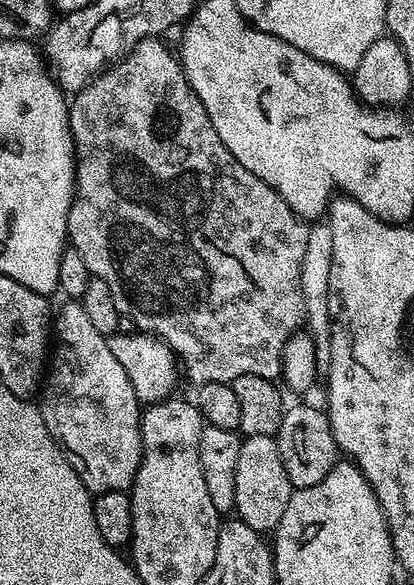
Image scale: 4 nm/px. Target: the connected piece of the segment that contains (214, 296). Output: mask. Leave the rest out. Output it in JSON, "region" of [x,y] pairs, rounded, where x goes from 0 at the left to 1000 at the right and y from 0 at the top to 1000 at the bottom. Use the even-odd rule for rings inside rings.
{"region":[[[367,65],[367,67],[362,67],[362,68],[343,68],[343,70],[341,70],[341,72],[331,72],[331,74],[329,74],[329,75],[324,75],[324,79],[321,79],[321,80],[319,80],[319,82],[316,82],[316,85],[314,85],[314,89],[309,89],[309,91],[307,91],[307,94],[304,94],[304,96],[300,96],[300,97],[297,97],[297,101],[295,101],[295,103],[290,103],[290,104],[285,104],[285,106],[280,106],[280,108],[275,108],[275,109],[271,109],[271,111],[266,111],[266,115],[261,115],[261,116],[258,116],[258,118],[256,118],[256,120],[251,120],[251,121],[246,121],[246,123],[242,123],[242,125],[239,125],[239,128],[237,128],[237,130],[232,130],[232,132],[229,132],[229,135],[225,135],[225,137],[217,137],[217,140],[215,140],[215,142],[210,142],[210,145],[208,145],[208,147],[203,147],[203,150],[198,150],[198,154],[196,154],[196,156],[193,156],[193,157],[186,157],[186,159],[179,159],[179,164],[176,164],[176,169],[174,169],[174,171],[171,171],[171,173],[169,173],[169,178],[167,178],[167,190],[169,190],[169,193],[171,193],[171,234],[174,234],[174,236],[176,236],[176,250],[179,250],[179,251],[181,251],[181,335],[179,335],[179,337],[176,337],[176,340],[174,340],[174,342],[171,342],[171,350],[169,350],[169,352],[167,352],[167,366],[164,366],[164,368],[162,368],[162,407],[164,407],[164,412],[167,412],[167,417],[169,417],[169,422],[171,422],[171,424],[174,424],[174,426],[176,426],[176,429],[181,429],[181,431],[184,431],[184,432],[186,432],[186,434],[196,434],[196,441],[198,441],[198,443],[200,443],[200,446],[205,446],[205,455],[208,455],[208,456],[210,456],[210,460],[215,460],[215,462],[217,462],[217,465],[220,465],[220,470],[222,470],[222,474],[227,474],[227,477],[232,477],[232,479],[242,479],[242,480],[244,480],[244,482],[254,482],[254,489],[263,489],[263,497],[268,497],[268,499],[271,499],[271,503],[273,503],[273,516],[283,516],[283,530],[285,530],[285,532],[287,532],[287,537],[290,537],[290,540],[309,540],[309,542],[312,542],[312,544],[316,544],[316,545],[319,545],[319,550],[321,550],[321,552],[326,552],[326,559],[329,559],[329,562],[333,562],[333,566],[336,566],[336,568],[338,568],[338,569],[345,569],[345,571],[362,571],[362,573],[370,573],[370,574],[379,574],[379,576],[384,576],[384,579],[389,579],[389,581],[396,581],[396,583],[399,583],[399,585],[401,585],[401,588],[406,588],[406,591],[408,591],[408,593],[411,593],[411,595],[413,595],[413,600],[415,600],[415,602],[420,602],[420,603],[423,603],[423,607],[425,607],[425,610],[428,610],[428,615],[430,615],[430,621],[432,621],[432,622],[435,622],[435,624],[437,624],[437,636],[440,636],[440,641],[442,641],[442,643],[444,643],[444,644],[449,644],[449,648],[452,648],[452,643],[454,643],[454,646],[457,646],[457,648],[461,648],[461,650],[464,650],[464,653],[466,653],[466,656],[464,656],[464,658],[471,658],[471,660],[478,660],[478,658],[483,658],[483,656],[502,656],[502,655],[505,655],[505,653],[534,653],[534,655],[536,655],[536,656],[556,656],[556,655],[558,655],[558,651],[563,651],[563,650],[570,650],[570,648],[572,648],[572,646],[582,646],[582,639],[621,639],[621,646],[640,646],[640,648],[643,648],[643,650],[659,650],[659,651],[671,651],[671,650],[674,650],[674,648],[676,648],[676,643],[679,643],[679,638],[681,638],[681,632],[684,632],[684,600],[686,600],[686,598],[688,598],[688,591],[691,591],[691,590],[693,590],[693,586],[696,586],[696,585],[698,585],[698,578],[700,578],[700,576],[703,576],[703,574],[708,574],[708,573],[713,573],[713,569],[715,569],[715,568],[720,568],[720,566],[725,566],[725,562],[729,562],[729,561],[732,561],[732,559],[734,559],[734,554],[737,554],[737,549],[739,549],[739,545],[742,545],[742,540],[739,540],[739,523],[737,523],[737,509],[732,509],[732,508],[729,508],[729,489],[727,489],[727,455],[729,455],[729,448],[732,448],[732,446],[734,446],[734,443],[737,443],[737,424],[739,424],[739,422],[742,422],[742,419],[744,419],[744,412],[746,412],[746,400],[749,400],[749,388],[744,388],[744,385],[742,385],[742,383],[739,383],[739,381],[732,381],[732,379],[717,379],[717,371],[715,371],[715,366],[713,366],[713,361],[710,361],[710,359],[705,359],[705,357],[703,357],[703,354],[700,354],[700,352],[698,352],[698,345],[688,345],[688,338],[679,338],[679,332],[669,332],[669,325],[659,325],[659,318],[650,318],[650,316],[647,316],[647,315],[643,315],[643,313],[640,313],[640,311],[630,311],[630,304],[621,304],[621,297],[611,297],[611,291],[592,291],[592,284],[582,284],[582,277],[572,277],[572,270],[563,270],[563,263],[553,263],[553,256],[551,256],[551,255],[548,255],[548,251],[546,251],[546,250],[543,250],[543,243],[534,243],[534,236],[524,236],[524,222],[514,222],[514,209],[505,209],[505,195],[495,195],[495,181],[493,181],[493,179],[490,179],[490,176],[488,176],[488,174],[486,174],[486,168],[476,168],[476,161],[473,161],[473,159],[471,159],[471,157],[469,157],[469,154],[466,154],[466,152],[461,152],[461,149],[459,149],[459,147],[457,147],[457,140],[454,140],[454,138],[452,138],[452,130],[449,130],[449,128],[447,128],[447,125],[442,125],[442,111],[440,111],[440,108],[437,108],[437,104],[435,104],[435,101],[432,101],[432,97],[430,97],[430,94],[425,94],[425,91],[423,91],[423,89],[420,89],[420,87],[415,87],[415,84],[413,84],[413,89],[411,89],[411,85],[408,85],[408,84],[403,84],[403,82],[401,82],[401,79],[399,79],[399,77],[394,77],[394,75],[391,75],[391,74],[394,74],[394,72],[396,72],[396,70],[394,70],[394,68],[391,68],[391,67],[384,67],[384,65]],[[585,342],[589,342],[589,345],[592,345],[592,347],[597,347],[597,349],[599,349],[599,352],[601,352],[601,354],[606,354],[606,356],[626,356],[626,354],[630,354],[630,352],[633,352],[633,349],[635,349],[635,356],[638,356],[638,359],[640,359],[640,361],[645,361],[645,371],[640,371],[640,373],[638,373],[638,376],[635,376],[635,369],[633,369],[633,366],[630,366],[630,364],[626,364],[626,362],[616,362],[616,364],[611,364],[611,366],[609,366],[609,369],[606,369],[606,376],[609,376],[609,383],[604,383],[604,379],[601,379],[601,378],[597,378],[597,376],[565,376],[565,373],[563,373],[563,371],[558,371],[558,369],[548,369],[548,349],[558,349],[558,347],[568,347],[568,349],[577,349],[577,347],[582,347],[582,345],[585,345]],[[633,376],[635,376],[635,383],[638,383],[638,390],[635,390],[635,383],[633,383]],[[713,381],[722,381],[722,383],[713,383]],[[604,390],[609,390],[609,393],[611,393],[611,395],[616,395],[616,397],[626,397],[626,395],[630,395],[630,393],[633,393],[633,390],[635,390],[635,397],[638,397],[638,403],[635,403],[635,410],[626,410],[626,412],[621,412],[621,414],[618,414],[618,417],[585,417],[585,414],[582,414],[582,412],[577,412],[577,403],[575,403],[575,397],[597,397],[597,395],[601,395],[601,393],[604,393]]]}

